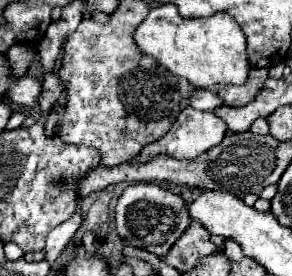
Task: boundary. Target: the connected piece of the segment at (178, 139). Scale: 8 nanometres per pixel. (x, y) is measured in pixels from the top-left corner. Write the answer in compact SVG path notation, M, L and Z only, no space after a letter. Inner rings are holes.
M184 108L180 112L180 116L176 118L176 122L172 124L172 128L156 144L148 144L148 148L144 148L144 152L140 152L140 156L128 160L128 164L140 164L140 160L152 160L152 156L160 156L160 152L164 152L166 156L176 156L176 160L194 160L204 150L220 144L224 134L226 134L226 124L222 118L214 116L212 112Z

